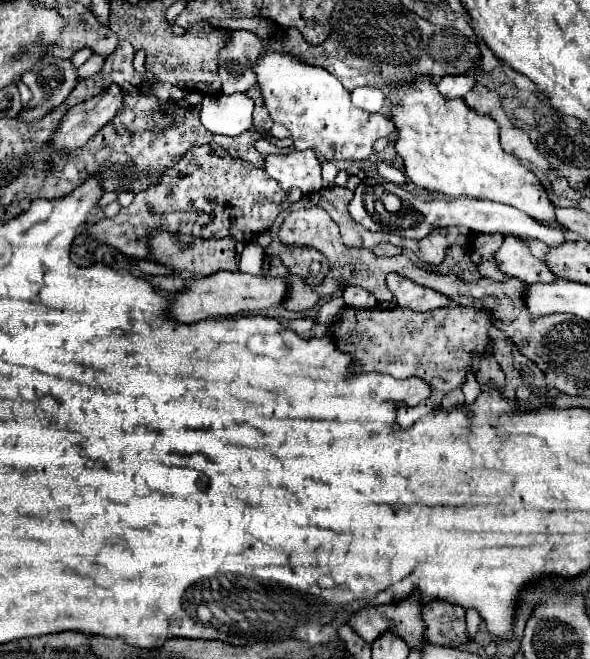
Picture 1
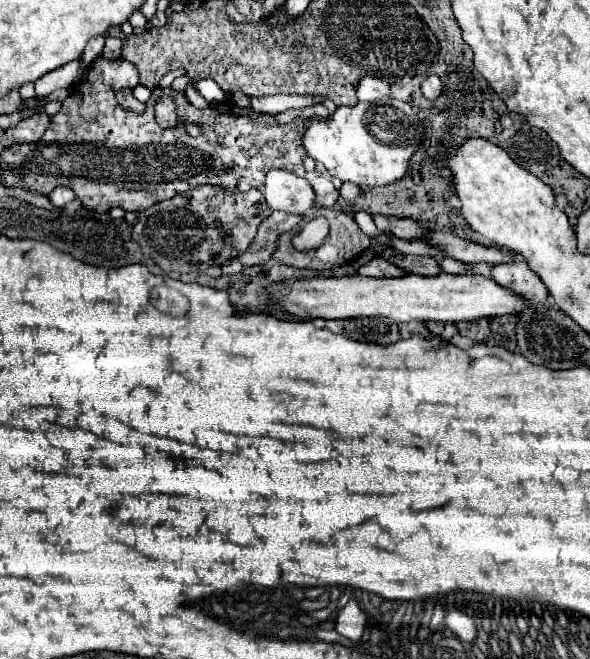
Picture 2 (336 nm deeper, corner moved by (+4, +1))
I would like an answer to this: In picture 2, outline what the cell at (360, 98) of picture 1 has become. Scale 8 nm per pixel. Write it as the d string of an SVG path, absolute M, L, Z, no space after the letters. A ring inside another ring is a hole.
M364 76L364 80L360 80L356 86L356 94L358 94L358 100L374 102L390 94L390 84L374 76Z

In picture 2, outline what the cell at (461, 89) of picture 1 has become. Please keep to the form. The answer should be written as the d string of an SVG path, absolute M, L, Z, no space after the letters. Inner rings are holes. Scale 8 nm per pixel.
M428 76L424 82L422 82L422 94L428 98L428 100L436 100L440 96L440 90L442 90L442 82L438 76Z

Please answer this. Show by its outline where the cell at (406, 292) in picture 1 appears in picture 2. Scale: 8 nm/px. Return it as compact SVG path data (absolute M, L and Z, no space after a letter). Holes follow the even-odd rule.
M376 256L376 258L372 258L368 264L360 266L360 268L358 268L358 274L362 274L362 276L374 276L374 278L404 276L404 272L402 272L400 268L396 268L394 264L386 262L382 256Z

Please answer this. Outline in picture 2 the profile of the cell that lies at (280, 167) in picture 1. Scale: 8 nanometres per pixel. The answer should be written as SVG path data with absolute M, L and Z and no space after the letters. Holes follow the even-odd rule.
M284 170L268 172L262 192L270 210L302 216L314 206L314 190L308 180Z

